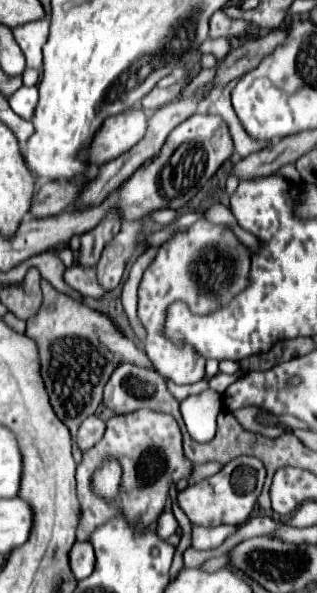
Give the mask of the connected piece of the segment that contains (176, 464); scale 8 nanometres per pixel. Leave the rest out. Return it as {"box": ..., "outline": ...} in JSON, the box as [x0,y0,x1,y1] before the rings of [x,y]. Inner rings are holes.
{"box":[76,409,194,541],"outline":[[[140,409],[136,413],[116,417],[112,415],[106,421],[104,437],[92,449],[82,453],[82,461],[76,471],[76,495],[80,503],[80,523],[76,529],[76,541],[88,541],[94,527],[102,525],[116,513],[122,513],[138,529],[152,525],[166,505],[170,485],[178,483],[180,479],[190,479],[192,469],[194,463],[184,457],[180,427],[176,419],[172,419],[172,415],[156,413],[150,409]],[[104,455],[114,455],[122,465],[120,495],[114,503],[98,499],[90,491],[90,477]]]}

